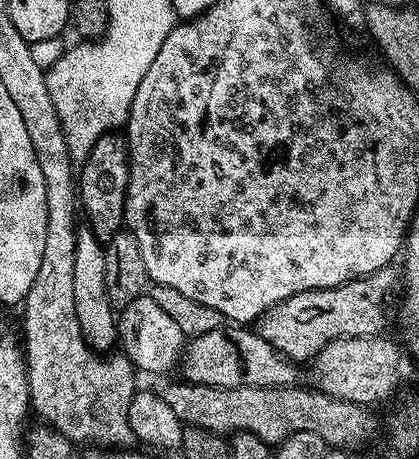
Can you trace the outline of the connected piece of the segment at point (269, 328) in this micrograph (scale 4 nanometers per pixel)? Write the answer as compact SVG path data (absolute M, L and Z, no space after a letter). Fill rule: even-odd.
M390 264L338 286L287 296L287 300L279 300L279 304L261 313L255 323L255 333L298 364L308 363L324 346L331 344L331 340L381 334L389 322L389 301L397 286L399 290L399 270L395 267Z

